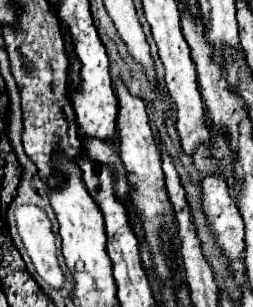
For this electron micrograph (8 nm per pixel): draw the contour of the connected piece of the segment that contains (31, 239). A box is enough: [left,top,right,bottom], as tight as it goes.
[16,205,66,289]

